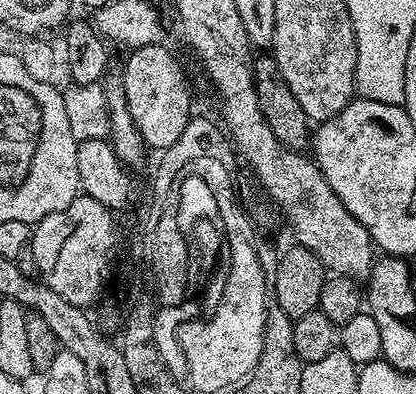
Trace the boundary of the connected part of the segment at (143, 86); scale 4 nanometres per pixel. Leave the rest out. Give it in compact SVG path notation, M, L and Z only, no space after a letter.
M161 43L134 47L128 52L125 72L119 86L125 91L127 109L131 109L131 121L143 137L146 148L160 153L167 150L179 137L191 118L189 111L189 83L181 63Z

